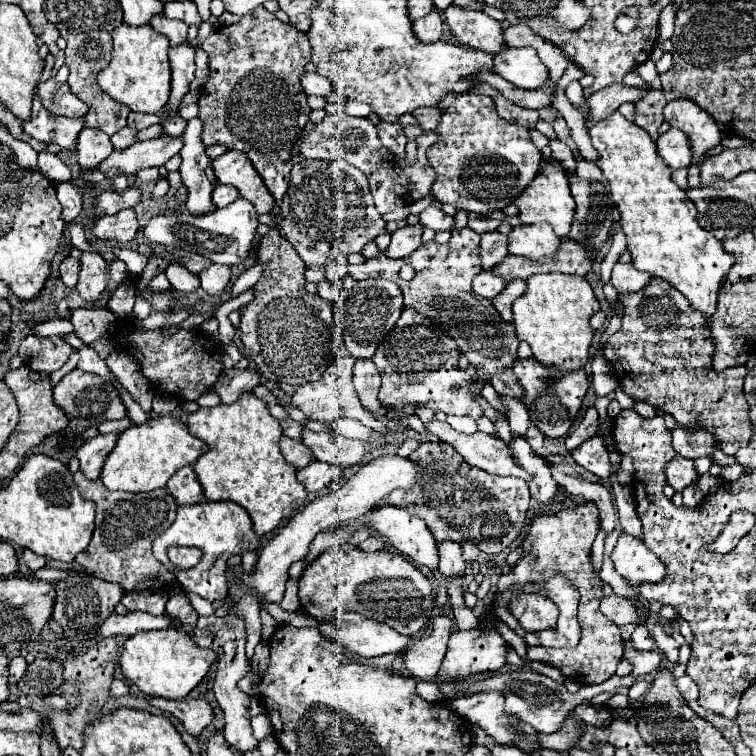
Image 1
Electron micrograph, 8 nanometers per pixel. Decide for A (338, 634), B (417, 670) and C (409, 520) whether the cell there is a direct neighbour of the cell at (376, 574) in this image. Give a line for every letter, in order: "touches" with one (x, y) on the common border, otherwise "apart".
A: touches (377, 621)
B: touches (424, 627)
C: touches (397, 551)

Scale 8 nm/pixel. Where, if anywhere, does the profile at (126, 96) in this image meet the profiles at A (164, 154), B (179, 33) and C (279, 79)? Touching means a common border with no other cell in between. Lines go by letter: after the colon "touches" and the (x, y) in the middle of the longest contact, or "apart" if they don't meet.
A: apart
B: touches (161, 33)
C: apart

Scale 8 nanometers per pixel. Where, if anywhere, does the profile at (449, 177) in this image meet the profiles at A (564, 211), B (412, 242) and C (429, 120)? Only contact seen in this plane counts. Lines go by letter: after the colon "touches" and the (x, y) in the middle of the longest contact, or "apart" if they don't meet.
A: touches (530, 181)
B: apart
C: touches (439, 119)

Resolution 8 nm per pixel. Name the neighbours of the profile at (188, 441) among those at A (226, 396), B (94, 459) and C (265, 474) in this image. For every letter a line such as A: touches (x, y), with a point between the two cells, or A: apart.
A: apart
B: touches (107, 456)
C: touches (199, 439)

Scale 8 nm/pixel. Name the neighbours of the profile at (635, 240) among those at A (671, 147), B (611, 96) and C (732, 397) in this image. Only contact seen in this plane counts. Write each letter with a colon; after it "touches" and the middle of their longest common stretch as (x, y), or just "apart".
A: touches (662, 159)
B: touches (603, 118)
C: touches (681, 293)

